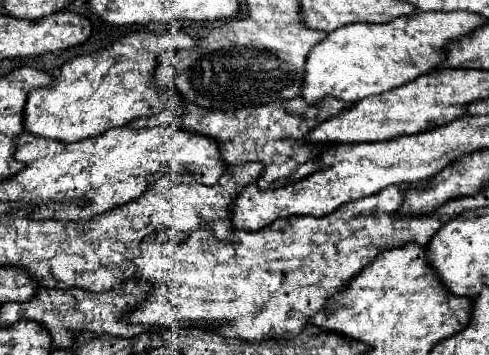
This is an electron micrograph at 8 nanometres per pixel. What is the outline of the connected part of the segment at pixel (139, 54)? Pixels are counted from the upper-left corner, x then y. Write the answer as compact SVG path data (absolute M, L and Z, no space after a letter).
M138 31L118 39L114 45L102 51L74 57L62 67L62 73L54 79L52 87L30 91L24 127L38 137L42 135L46 139L72 143L88 137L98 137L112 127L122 127L134 119L148 117L170 105L174 99L180 99L176 91L172 93L156 89L154 69L158 57L164 51L194 45L196 39L182 31L168 31L158 37L148 31Z

